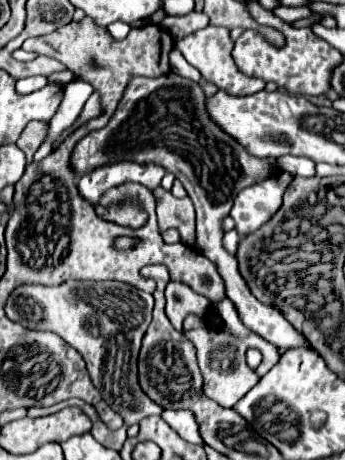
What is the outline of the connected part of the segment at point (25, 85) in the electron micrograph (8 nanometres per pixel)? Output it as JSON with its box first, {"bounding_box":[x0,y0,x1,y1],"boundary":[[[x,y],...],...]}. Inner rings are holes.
{"bounding_box":[17,76,47,94],"boundary":[[[29,76],[29,78],[23,78],[17,82],[17,92],[19,94],[29,94],[29,92],[35,92],[39,88],[43,88],[47,84],[47,78],[45,76]]]}

